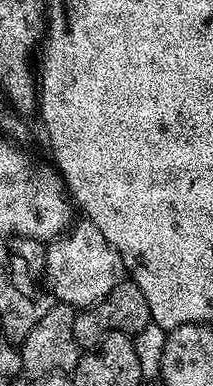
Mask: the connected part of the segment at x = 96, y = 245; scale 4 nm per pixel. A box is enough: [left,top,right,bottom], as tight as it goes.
[43,218,126,310]

